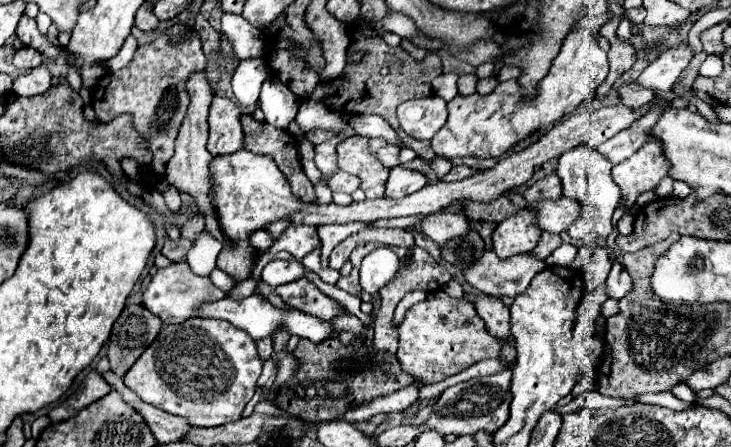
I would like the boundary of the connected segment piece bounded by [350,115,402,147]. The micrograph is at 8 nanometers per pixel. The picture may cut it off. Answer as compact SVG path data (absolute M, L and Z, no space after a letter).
M354 115L350 119L350 125L358 135L364 137L384 137L388 141L396 141L396 145L402 147L402 143L396 137L396 131L382 119L382 117L372 117L372 115Z

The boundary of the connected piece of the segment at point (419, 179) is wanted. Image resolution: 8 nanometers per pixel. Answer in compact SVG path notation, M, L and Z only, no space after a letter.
M404 167L390 169L390 177L386 181L386 197L392 197L392 199L406 197L408 193L416 193L418 189L422 189L426 183L428 179L420 171L412 171Z

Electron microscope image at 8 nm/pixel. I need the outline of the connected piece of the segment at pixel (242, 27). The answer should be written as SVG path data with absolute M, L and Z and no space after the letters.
M224 13L222 15L222 33L230 41L234 53L238 59L250 59L250 57L264 57L268 51L268 39L262 31L248 25L244 17Z

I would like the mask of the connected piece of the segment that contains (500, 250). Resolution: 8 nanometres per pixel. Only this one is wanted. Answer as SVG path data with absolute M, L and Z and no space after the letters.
M520 209L516 215L498 223L492 235L492 249L500 259L510 259L520 253L532 251L540 241L540 229L536 229L530 209Z

